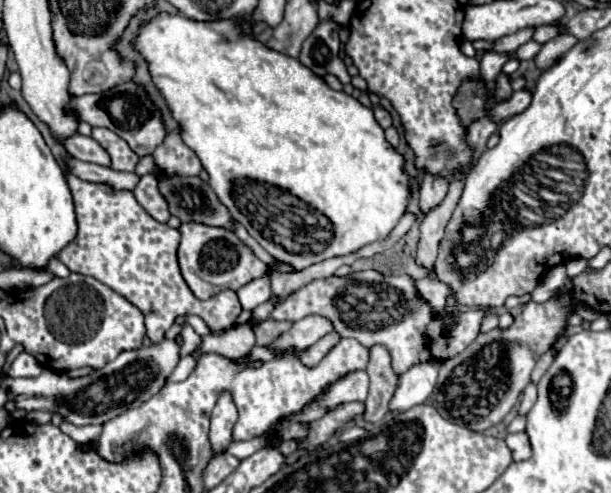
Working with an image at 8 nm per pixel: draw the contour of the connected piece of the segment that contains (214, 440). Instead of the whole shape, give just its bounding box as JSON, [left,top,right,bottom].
[209,394,237,454]

